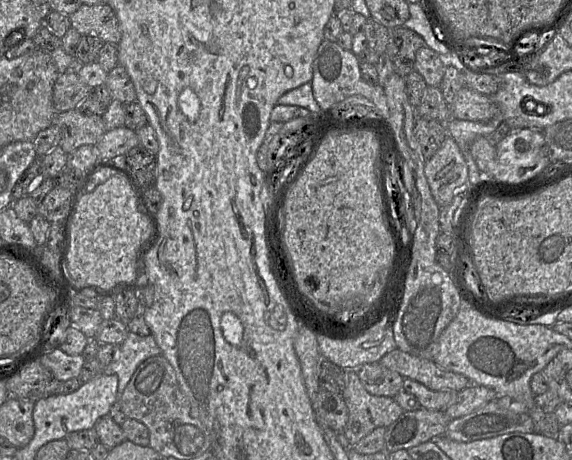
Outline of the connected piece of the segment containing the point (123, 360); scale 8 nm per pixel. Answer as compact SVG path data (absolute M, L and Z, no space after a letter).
M128 333L127 338L119 346L117 359L104 368L104 374L118 376L118 399L123 393L137 367L146 359L161 354L153 335L140 336Z

